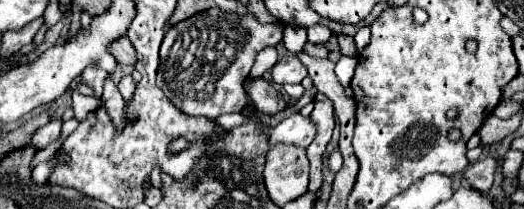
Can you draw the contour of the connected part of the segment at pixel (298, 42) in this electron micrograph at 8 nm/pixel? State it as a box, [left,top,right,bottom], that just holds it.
[282,25,307,54]

